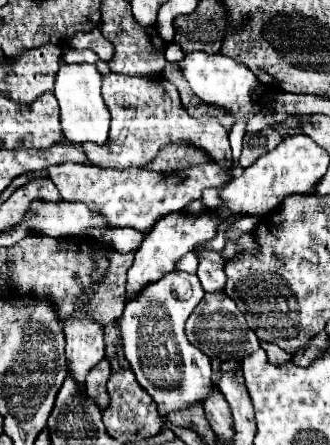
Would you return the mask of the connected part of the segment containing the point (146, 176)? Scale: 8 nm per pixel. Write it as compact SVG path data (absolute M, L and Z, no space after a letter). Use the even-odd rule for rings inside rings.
M215 161L203 163L203 165L191 165L183 171L163 175L157 171L149 171L145 167L131 167L131 169L101 169L95 165L53 165L49 169L51 181L59 189L63 201L83 203L91 211L101 213L109 227L137 227L139 231L151 231L155 221L161 217L185 209L191 201L201 199L203 189L207 187L223 187L231 181L229 173L231 169L225 169L217 165Z

